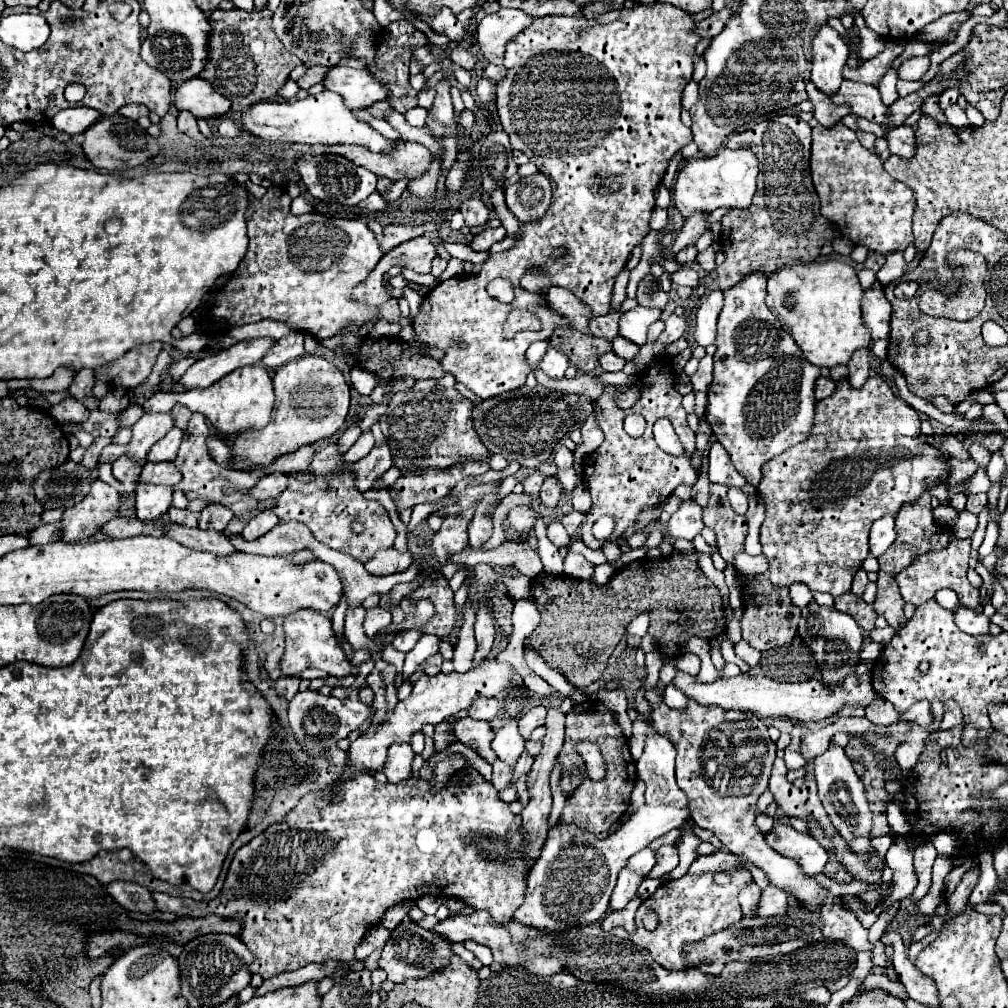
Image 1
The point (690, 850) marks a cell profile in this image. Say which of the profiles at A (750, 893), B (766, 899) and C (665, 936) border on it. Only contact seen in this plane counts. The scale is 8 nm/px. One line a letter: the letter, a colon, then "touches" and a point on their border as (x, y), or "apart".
A: apart
B: apart
C: touches (682, 875)

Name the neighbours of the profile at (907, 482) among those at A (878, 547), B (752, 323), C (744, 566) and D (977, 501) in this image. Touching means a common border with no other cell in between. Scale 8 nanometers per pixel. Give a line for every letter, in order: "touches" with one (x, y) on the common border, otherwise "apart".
A: touches (871, 526)
B: touches (789, 447)
C: touches (767, 561)
D: touches (977, 493)

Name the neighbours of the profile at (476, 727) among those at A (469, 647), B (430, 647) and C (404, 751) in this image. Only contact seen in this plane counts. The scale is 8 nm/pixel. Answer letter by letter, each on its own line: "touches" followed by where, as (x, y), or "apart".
A: apart
B: apart
C: apart

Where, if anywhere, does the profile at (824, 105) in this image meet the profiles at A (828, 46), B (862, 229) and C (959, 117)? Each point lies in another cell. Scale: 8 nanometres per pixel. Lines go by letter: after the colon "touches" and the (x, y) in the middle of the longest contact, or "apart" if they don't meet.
A: touches (819, 89)
B: touches (828, 127)
C: apart

